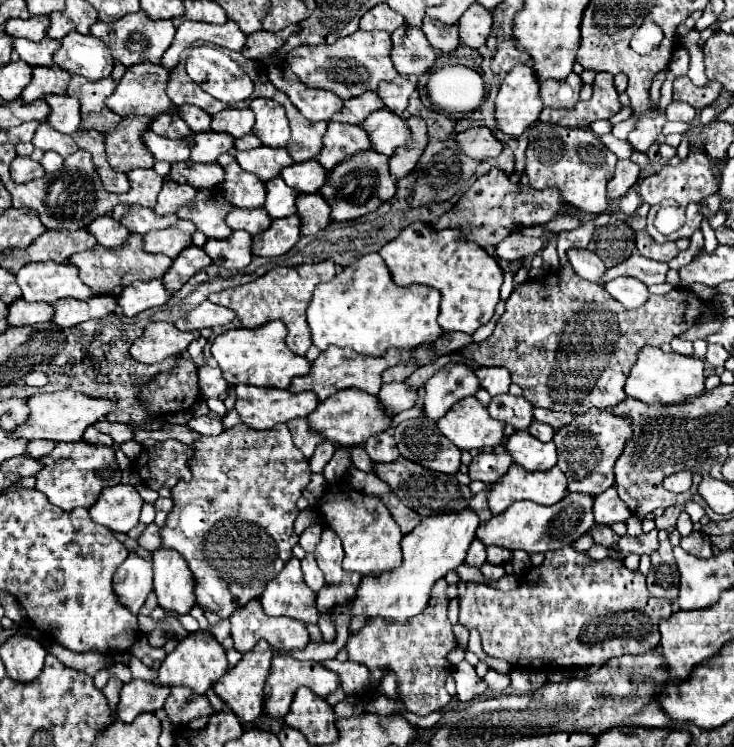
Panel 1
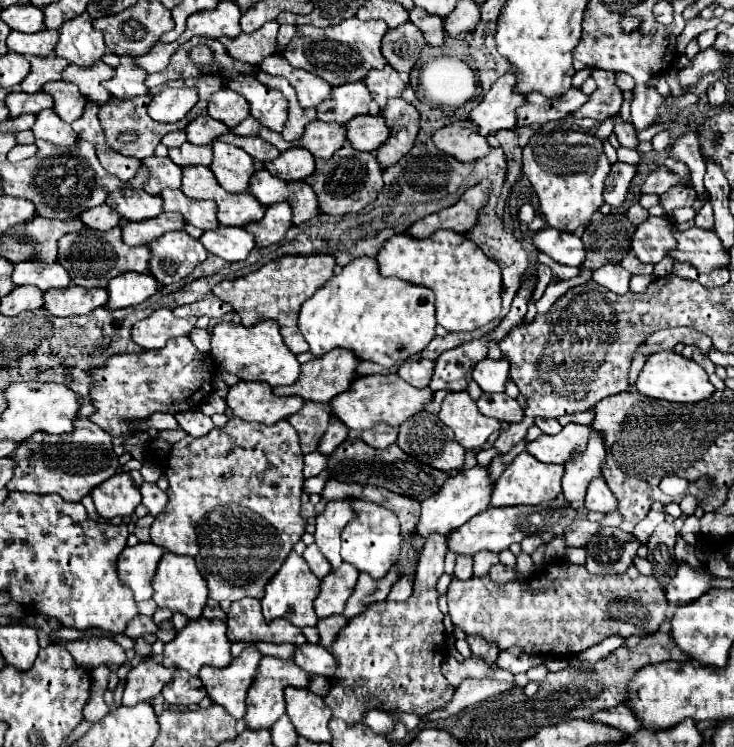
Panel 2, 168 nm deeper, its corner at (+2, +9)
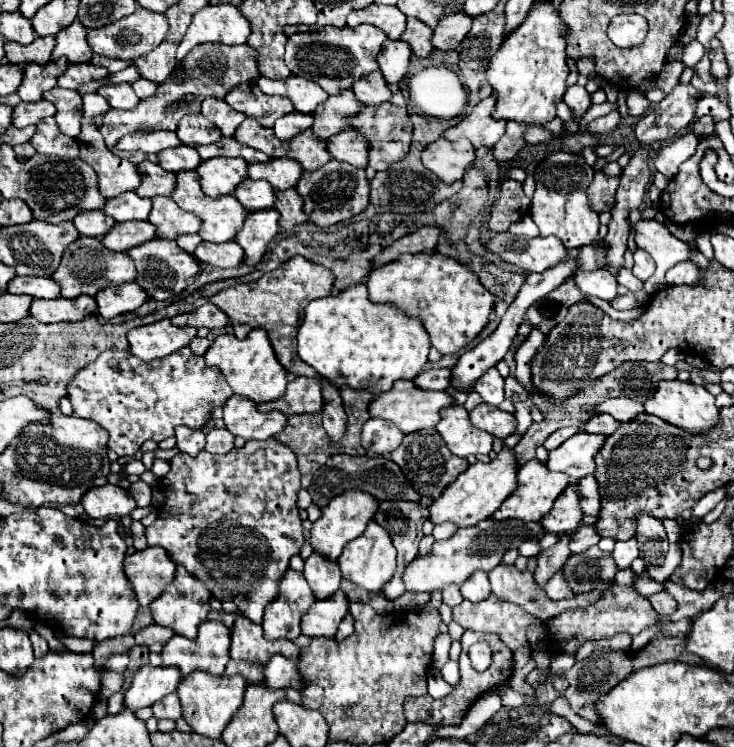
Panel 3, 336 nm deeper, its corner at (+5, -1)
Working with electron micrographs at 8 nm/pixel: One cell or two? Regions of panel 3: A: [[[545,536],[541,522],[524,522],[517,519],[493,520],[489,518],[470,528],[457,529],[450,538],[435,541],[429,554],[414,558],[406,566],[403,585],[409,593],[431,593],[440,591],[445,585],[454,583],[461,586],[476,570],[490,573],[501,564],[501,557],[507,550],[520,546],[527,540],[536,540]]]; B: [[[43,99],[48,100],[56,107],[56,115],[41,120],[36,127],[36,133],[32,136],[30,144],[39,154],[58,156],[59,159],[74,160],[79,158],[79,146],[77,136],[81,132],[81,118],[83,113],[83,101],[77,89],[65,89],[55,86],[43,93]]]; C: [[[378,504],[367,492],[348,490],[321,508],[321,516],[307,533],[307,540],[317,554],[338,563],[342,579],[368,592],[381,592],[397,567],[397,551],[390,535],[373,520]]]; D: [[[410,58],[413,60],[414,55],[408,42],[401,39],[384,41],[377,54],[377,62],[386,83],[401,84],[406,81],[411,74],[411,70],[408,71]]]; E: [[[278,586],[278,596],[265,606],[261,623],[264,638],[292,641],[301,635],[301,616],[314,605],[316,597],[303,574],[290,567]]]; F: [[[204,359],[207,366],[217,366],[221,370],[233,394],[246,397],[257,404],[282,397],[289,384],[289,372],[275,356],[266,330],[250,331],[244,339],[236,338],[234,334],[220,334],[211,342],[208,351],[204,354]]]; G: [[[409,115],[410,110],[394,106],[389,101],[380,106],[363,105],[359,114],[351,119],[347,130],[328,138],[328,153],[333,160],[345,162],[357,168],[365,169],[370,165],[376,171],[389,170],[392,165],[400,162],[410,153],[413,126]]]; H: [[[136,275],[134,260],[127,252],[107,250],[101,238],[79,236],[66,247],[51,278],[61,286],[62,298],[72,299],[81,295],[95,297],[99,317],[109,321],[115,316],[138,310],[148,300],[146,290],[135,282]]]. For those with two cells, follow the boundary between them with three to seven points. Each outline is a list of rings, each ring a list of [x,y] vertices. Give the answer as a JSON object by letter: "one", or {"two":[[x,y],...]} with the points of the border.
{"A":"one","B":{"two":[[53,117],[58,128],[66,136],[76,139]]},"C":{"two":[[372,518],[367,523],[363,532],[354,537],[341,550],[337,561]]},"D":"one","E":"one","F":"one","G":{"two":[[350,128],[355,128],[369,144],[368,164]]},"H":{"two":[[134,281],[128,281],[120,285],[107,284],[95,294],[95,297]]}}

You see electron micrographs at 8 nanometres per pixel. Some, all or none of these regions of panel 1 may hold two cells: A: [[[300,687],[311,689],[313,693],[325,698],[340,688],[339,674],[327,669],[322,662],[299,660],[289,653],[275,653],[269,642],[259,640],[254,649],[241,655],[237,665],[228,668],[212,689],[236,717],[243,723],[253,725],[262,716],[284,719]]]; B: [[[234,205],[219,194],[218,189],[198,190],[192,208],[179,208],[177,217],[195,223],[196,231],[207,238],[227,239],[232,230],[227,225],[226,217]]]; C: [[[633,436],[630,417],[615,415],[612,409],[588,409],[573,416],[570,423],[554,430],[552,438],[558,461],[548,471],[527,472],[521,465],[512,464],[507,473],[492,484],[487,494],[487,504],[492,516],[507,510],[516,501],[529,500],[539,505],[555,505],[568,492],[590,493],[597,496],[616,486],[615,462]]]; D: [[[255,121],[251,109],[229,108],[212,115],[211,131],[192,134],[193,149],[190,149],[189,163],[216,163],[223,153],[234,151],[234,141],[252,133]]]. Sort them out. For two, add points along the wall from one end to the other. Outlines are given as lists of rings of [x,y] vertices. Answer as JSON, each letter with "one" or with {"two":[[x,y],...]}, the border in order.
{"A":{"two":[[275,653],[272,656],[270,672],[267,675],[263,688],[264,715]]},"B":"one","C":{"two":[[555,466],[566,478],[568,491]]},"D":{"two":[[211,130],[228,132],[235,140]]}}

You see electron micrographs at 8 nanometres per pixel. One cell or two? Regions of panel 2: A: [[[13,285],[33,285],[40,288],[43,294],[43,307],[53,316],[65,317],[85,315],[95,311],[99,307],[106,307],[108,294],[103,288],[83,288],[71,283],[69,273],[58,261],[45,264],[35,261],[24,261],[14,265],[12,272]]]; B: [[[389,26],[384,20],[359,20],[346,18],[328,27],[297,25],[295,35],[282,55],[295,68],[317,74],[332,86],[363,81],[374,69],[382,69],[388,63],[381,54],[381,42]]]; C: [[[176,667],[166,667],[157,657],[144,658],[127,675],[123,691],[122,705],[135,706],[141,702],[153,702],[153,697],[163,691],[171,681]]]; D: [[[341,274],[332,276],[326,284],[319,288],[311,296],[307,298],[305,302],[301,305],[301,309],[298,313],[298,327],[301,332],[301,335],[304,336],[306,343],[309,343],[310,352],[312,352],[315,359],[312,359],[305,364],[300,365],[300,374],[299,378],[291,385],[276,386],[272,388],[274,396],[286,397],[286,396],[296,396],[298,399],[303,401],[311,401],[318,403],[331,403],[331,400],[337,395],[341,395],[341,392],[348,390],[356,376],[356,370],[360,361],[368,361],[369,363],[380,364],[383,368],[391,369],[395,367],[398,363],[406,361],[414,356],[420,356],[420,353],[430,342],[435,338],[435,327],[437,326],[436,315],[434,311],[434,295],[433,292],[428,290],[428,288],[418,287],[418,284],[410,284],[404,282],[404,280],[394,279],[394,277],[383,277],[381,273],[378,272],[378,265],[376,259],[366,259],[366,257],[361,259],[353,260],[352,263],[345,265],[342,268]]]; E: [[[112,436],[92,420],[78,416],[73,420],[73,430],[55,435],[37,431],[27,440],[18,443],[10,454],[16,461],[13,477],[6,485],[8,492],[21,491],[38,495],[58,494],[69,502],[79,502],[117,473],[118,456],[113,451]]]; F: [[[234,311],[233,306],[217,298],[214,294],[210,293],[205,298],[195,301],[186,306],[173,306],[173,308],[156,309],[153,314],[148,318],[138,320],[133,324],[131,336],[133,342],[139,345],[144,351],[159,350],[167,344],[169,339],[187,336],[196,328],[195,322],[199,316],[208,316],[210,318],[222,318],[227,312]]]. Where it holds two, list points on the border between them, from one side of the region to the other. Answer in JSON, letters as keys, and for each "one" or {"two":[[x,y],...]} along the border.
{"A":{"two":[[71,284],[64,287],[52,287],[44,292]]},"B":"one","C":"one","D":{"two":[[315,359],[330,350],[343,349],[347,350],[359,361]]},"E":"one","F":{"two":[[172,308],[172,313],[177,317],[196,317]]}}

